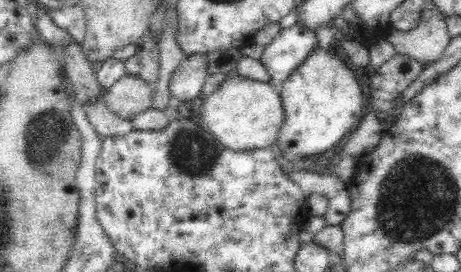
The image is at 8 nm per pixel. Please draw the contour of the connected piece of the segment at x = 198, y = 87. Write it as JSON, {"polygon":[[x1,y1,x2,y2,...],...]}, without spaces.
{"polygon":[[192,53,185,55,169,82,172,99,183,103,201,95,206,77,209,75,209,55,207,53]]}

